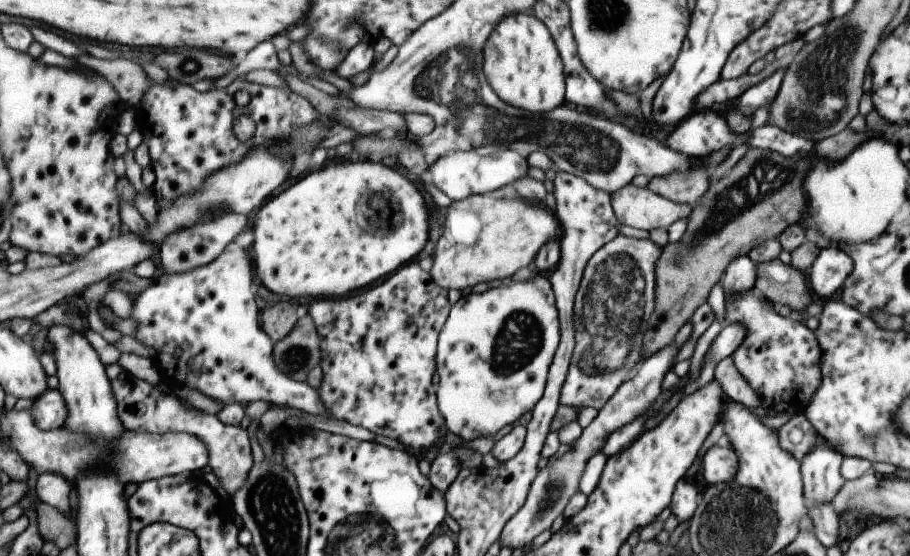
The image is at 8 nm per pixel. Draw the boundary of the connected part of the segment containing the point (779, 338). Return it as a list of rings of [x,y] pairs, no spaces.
[[[752,289],[725,293],[725,324],[736,323],[744,329],[744,338],[730,355],[738,374],[760,398],[769,416],[804,413],[820,382],[819,350],[816,339],[803,323],[792,316],[779,316],[777,307],[755,298]]]

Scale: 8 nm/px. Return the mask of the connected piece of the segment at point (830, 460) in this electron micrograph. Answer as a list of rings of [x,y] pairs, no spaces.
[[[824,440],[817,441],[799,460],[802,496],[807,511],[820,503],[830,503],[843,485],[839,468],[843,457]]]

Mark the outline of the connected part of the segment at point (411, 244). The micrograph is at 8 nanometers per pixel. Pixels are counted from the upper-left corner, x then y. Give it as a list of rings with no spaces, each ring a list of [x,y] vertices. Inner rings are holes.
[[[367,159],[331,163],[323,164],[318,170],[309,170],[295,184],[279,192],[278,196],[269,198],[255,212],[253,224],[249,227],[253,234],[253,242],[249,245],[253,249],[251,266],[256,283],[269,292],[289,298],[341,298],[395,272],[425,247],[428,240],[427,212],[423,205],[424,198],[412,182],[397,174],[395,170]],[[369,178],[371,182],[377,182],[373,184],[377,188],[363,192],[363,188],[367,188]]]

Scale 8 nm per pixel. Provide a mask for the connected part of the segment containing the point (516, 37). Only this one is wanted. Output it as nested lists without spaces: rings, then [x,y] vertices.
[[[530,12],[504,15],[482,47],[482,74],[507,105],[529,113],[549,113],[565,104],[562,63],[547,28]]]

